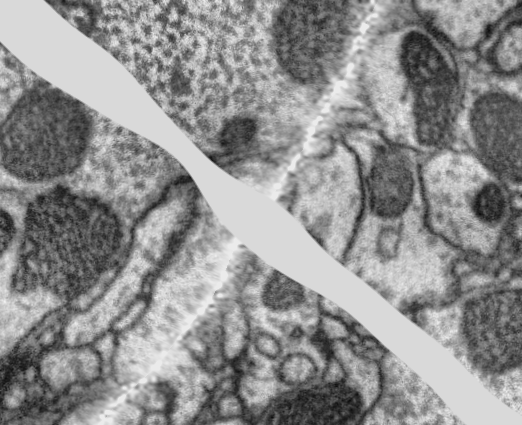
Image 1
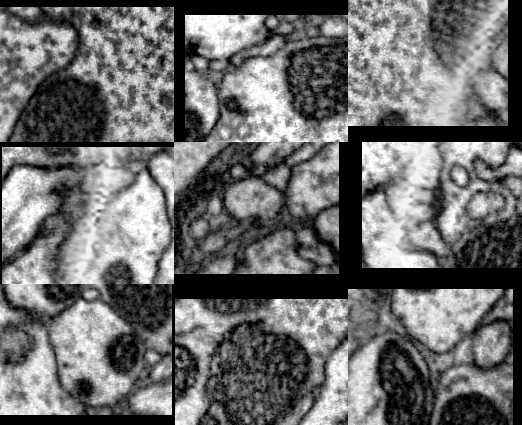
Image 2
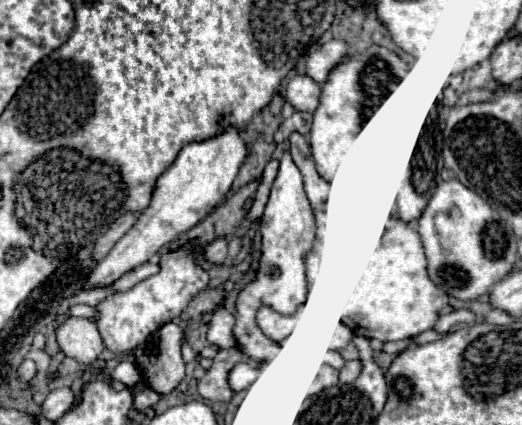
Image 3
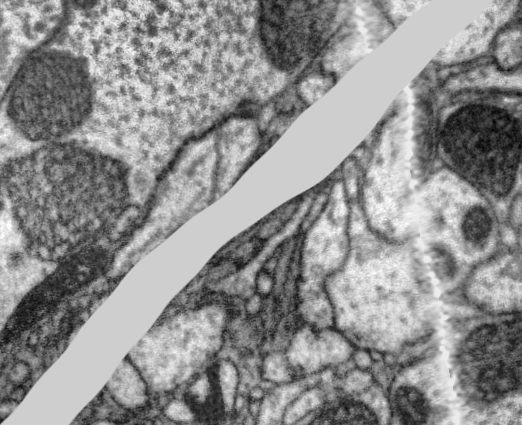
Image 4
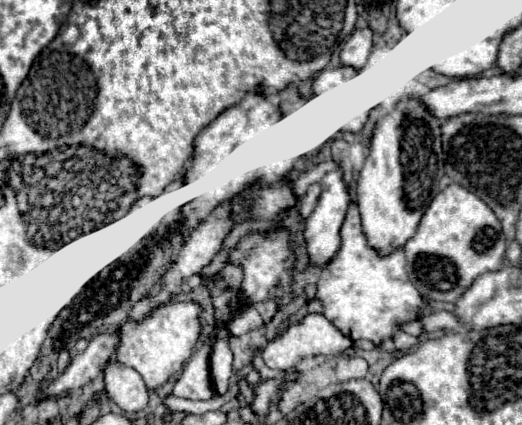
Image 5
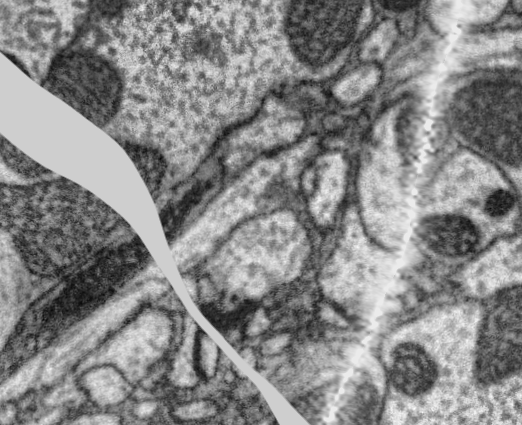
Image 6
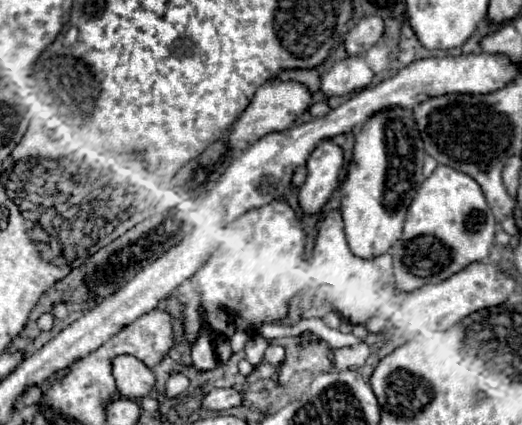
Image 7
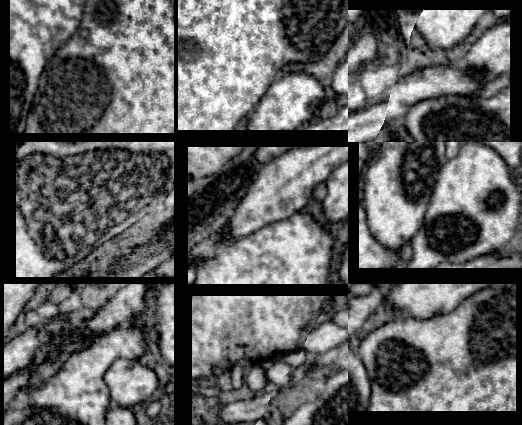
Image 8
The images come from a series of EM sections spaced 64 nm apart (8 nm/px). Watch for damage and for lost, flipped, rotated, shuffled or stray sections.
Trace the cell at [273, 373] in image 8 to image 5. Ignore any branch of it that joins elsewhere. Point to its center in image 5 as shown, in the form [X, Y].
[316, 335]

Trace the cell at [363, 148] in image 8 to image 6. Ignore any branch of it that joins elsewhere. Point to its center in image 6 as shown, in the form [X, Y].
[333, 166]

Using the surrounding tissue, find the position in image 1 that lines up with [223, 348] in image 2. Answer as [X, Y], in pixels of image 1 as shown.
[32, 209]

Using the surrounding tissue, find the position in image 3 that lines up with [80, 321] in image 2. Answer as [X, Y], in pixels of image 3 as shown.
[443, 207]

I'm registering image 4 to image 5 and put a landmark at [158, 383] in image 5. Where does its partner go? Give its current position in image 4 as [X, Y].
[168, 391]

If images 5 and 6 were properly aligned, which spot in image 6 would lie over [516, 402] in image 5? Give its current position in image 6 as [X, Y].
[521, 370]

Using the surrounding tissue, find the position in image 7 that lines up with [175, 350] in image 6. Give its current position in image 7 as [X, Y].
[188, 344]

